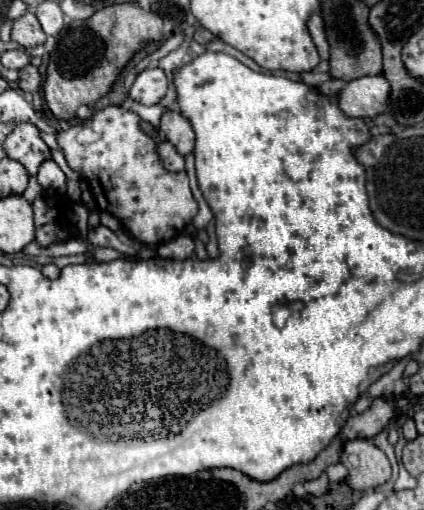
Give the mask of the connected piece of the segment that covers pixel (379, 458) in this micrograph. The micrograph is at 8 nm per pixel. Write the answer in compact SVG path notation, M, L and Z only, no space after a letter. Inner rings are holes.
M354 439L344 445L342 451L342 463L348 467L348 477L346 483L350 489L364 491L364 489L374 489L382 485L384 481L390 479L390 463L388 457L372 445L368 439ZM356 455L358 463L350 465L350 457Z

